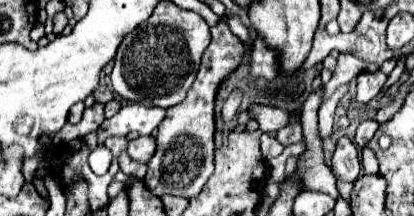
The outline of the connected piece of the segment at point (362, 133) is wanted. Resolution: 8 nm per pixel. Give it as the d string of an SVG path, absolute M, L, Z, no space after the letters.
M367 119L363 121L359 127L357 127L357 133L355 133L355 145L359 147L365 147L369 143L369 139L375 135L379 123L375 123L373 119Z

